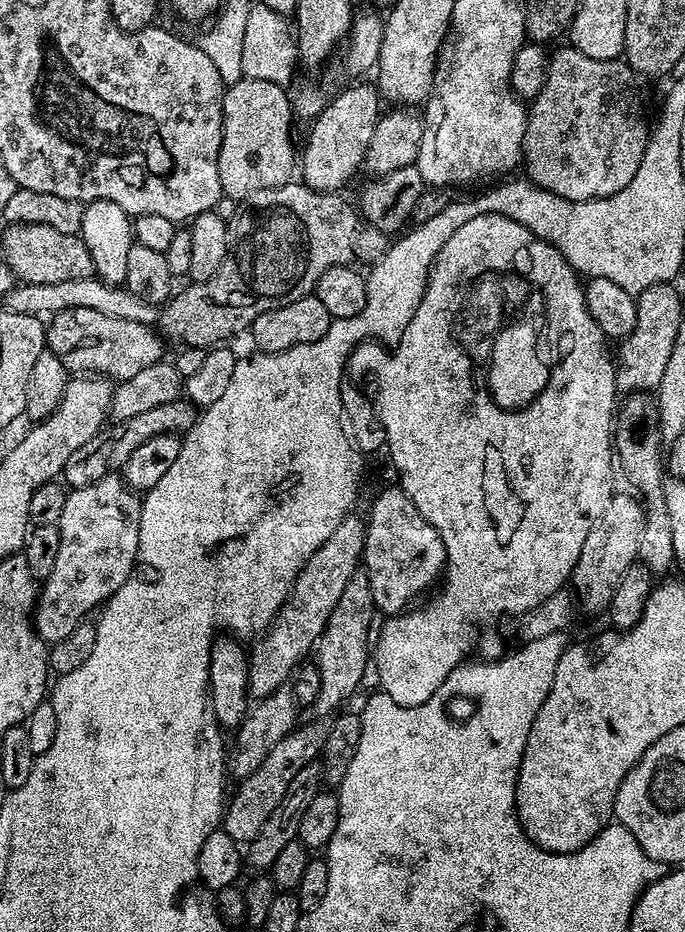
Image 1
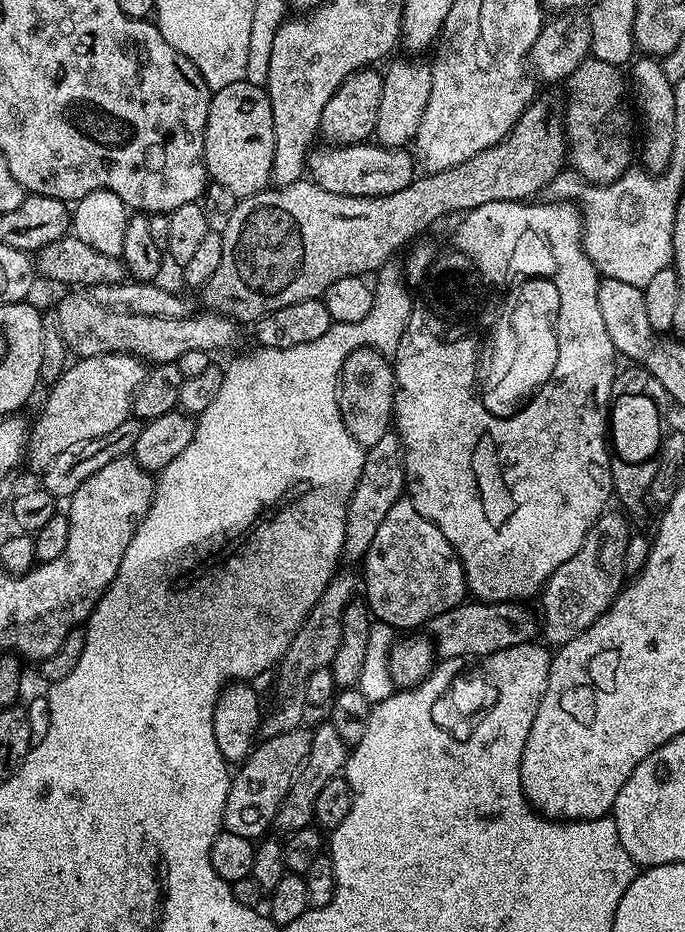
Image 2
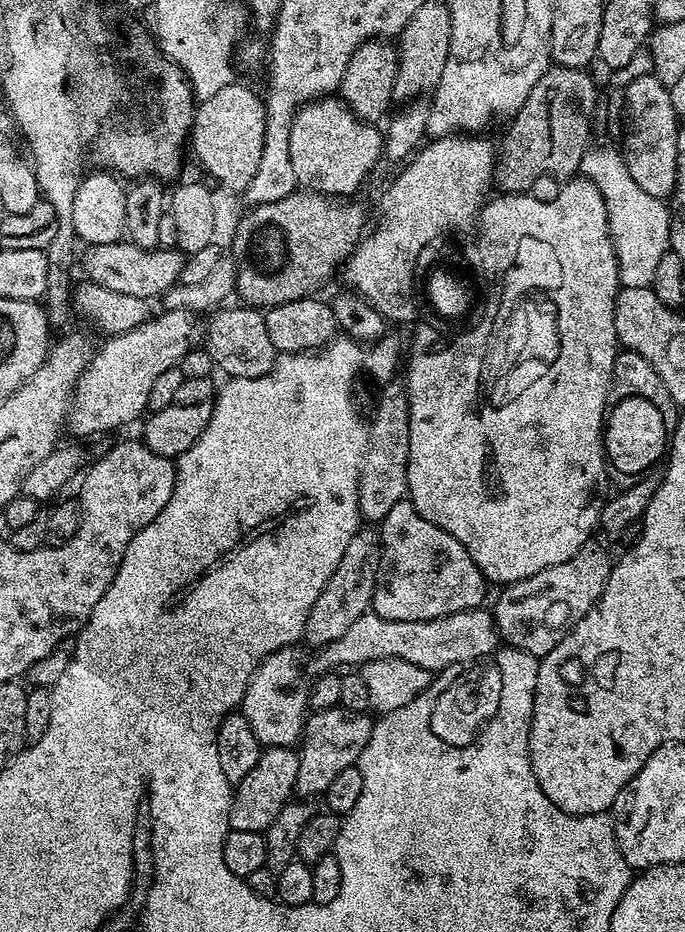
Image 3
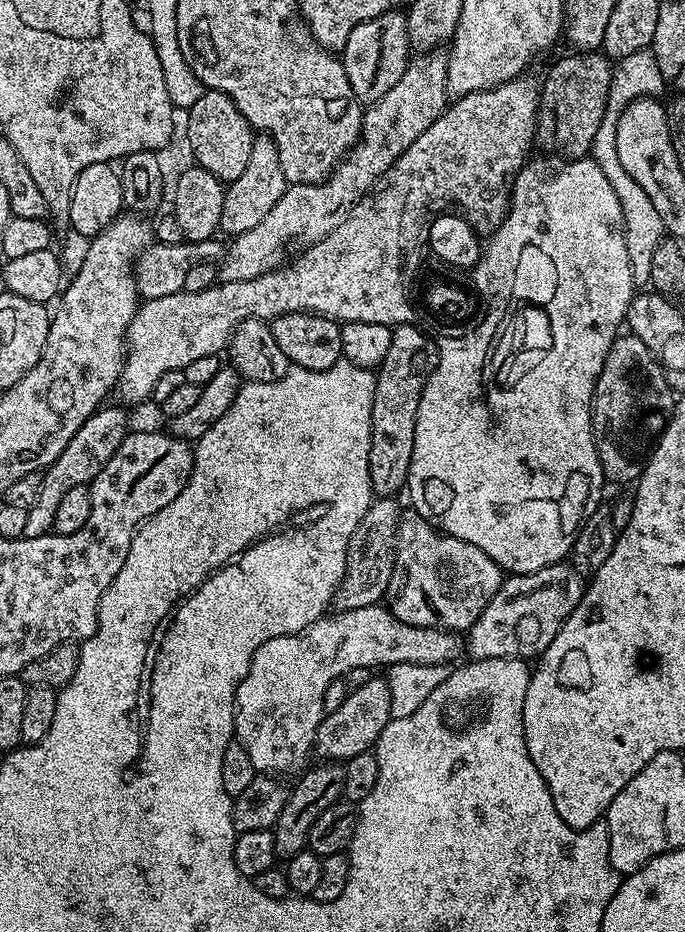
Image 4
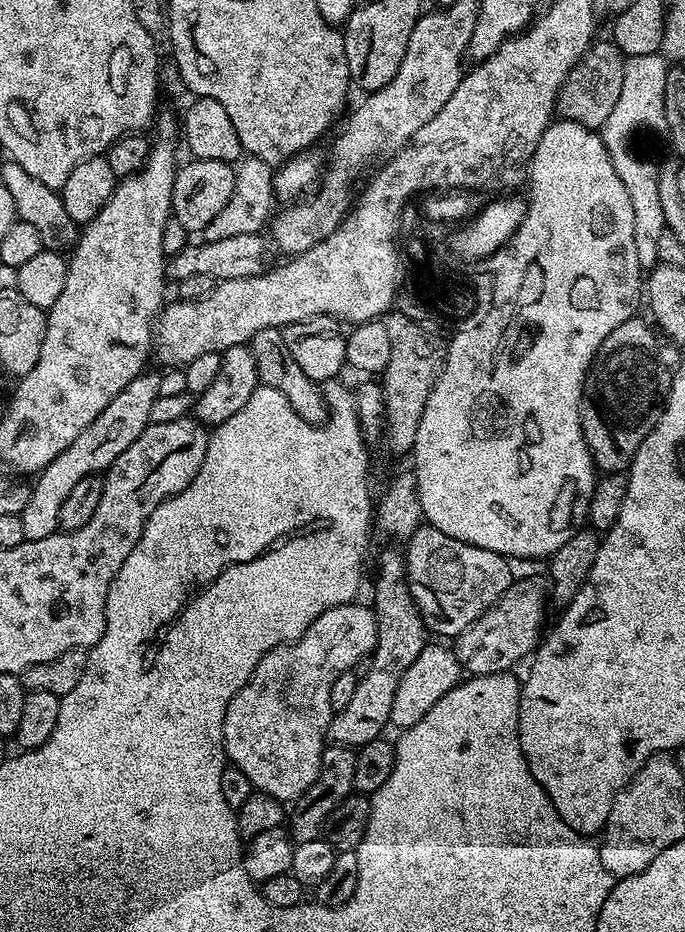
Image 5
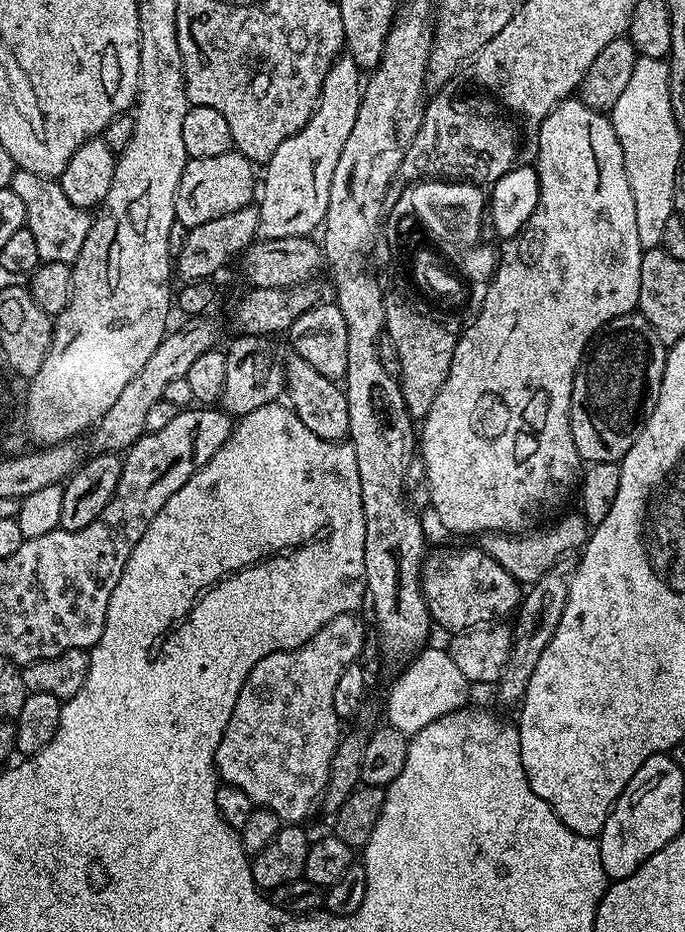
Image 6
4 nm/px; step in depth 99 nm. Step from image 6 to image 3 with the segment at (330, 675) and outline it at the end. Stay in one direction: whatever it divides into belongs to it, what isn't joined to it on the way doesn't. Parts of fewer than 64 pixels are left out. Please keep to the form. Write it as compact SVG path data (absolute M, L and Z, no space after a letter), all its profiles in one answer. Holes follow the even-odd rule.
M487 607L462 610L458 614L446 614L442 618L430 618L422 622L394 622L369 610L353 622L350 630L334 642L324 645L315 653L317 669L340 670L345 666L362 666L378 658L402 658L402 662L414 662L433 674L455 664L470 664L491 657L501 647L500 632L496 629L496 617ZM295 647L280 648L270 654L254 670L246 686L242 711L261 746L291 748L304 735L304 721L310 709L307 691L296 692L300 684L300 656L296 651Z

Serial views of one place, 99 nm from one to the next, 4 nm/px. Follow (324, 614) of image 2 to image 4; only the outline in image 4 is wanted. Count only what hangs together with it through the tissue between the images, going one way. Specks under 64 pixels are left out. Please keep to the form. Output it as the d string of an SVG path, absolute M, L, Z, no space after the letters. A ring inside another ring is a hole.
M376 498L362 514L362 522L354 534L350 534L350 546L346 550L346 570L342 582L336 588L334 604L339 611L358 610L362 606L380 604L387 597L390 574L394 566L396 531L402 508L392 498Z

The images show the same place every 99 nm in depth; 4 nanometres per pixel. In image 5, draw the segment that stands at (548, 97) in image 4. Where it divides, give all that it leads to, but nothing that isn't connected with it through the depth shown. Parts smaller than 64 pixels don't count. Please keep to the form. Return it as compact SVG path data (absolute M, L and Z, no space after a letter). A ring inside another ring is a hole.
M600 38L588 49L577 64L566 74L560 87L558 112L563 119L573 120L586 127L599 130L604 127L606 118L614 111L618 94L622 91L622 70L626 57L610 38Z

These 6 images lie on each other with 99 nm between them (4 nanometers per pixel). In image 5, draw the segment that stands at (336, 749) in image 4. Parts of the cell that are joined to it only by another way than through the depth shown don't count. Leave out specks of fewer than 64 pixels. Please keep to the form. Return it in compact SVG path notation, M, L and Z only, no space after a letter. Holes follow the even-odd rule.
M388 548L381 554L376 564L376 593L372 600L376 613L376 648L370 657L370 674L356 681L350 703L333 715L328 727L331 743L347 744L349 748L355 749L385 735L384 727L389 727L392 718L398 682L402 682L402 674L410 670L414 658L422 654L430 640L430 633L424 626L424 617L416 609L410 594L408 575L404 569L404 552L401 549Z

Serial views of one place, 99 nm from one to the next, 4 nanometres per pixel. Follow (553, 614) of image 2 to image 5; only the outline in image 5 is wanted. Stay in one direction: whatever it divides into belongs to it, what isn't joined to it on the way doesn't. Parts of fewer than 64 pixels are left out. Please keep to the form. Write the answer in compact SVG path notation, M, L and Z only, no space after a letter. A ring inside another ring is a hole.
M513 579L502 598L498 598L494 606L490 606L467 630L455 637L454 651L465 673L489 676L511 669L511 664L518 663L523 656L528 658L535 653L545 631L546 584L541 580Z

